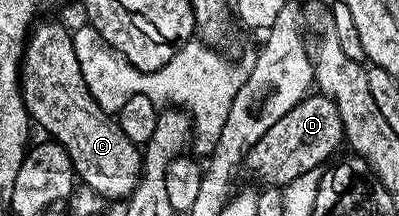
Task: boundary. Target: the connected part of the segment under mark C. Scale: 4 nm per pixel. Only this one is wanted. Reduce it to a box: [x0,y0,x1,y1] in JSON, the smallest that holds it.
[21,17,144,200]

